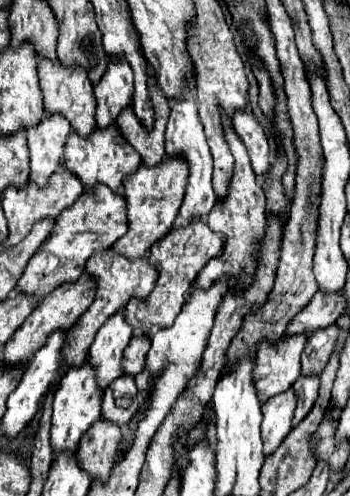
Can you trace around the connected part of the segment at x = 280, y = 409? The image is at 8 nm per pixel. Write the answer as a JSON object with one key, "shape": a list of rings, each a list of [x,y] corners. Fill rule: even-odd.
{"shape":[[[284,391],[282,395],[270,397],[262,405],[262,441],[264,441],[264,457],[272,455],[278,449],[278,443],[286,439],[292,427],[292,415],[296,407],[294,391]]]}

